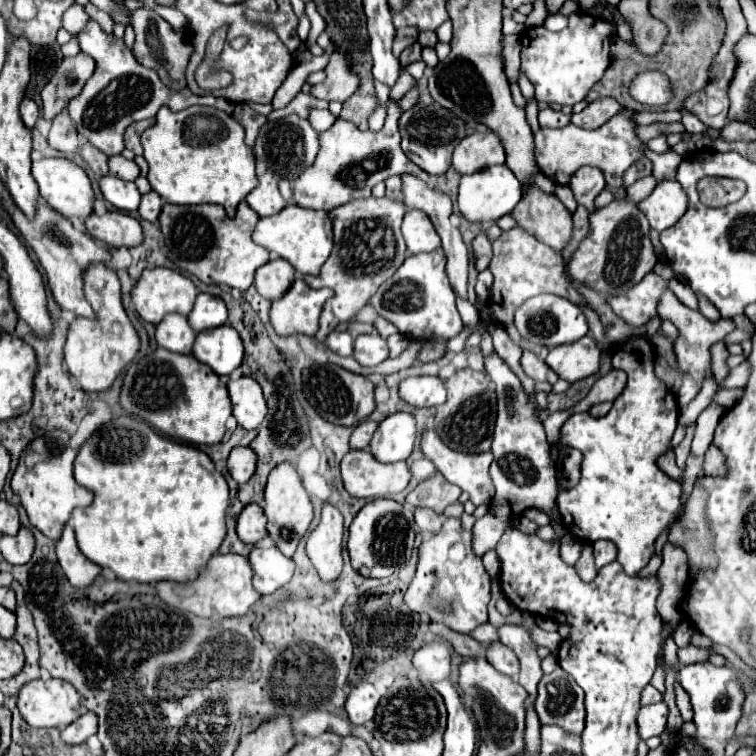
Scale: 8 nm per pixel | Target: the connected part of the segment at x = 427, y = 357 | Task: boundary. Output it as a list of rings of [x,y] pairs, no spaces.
[[[432,340],[426,342],[422,346],[422,350],[418,352],[418,364],[426,364],[426,362],[434,362],[438,358],[442,358],[446,352],[446,340]]]

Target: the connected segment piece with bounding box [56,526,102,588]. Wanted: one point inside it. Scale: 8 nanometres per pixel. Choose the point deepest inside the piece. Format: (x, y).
(80, 572)

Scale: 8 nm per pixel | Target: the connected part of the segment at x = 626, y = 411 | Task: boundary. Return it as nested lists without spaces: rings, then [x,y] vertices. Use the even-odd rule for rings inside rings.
[[[630,338],[620,344],[612,356],[612,364],[628,374],[628,384],[614,400],[612,410],[602,418],[594,418],[588,412],[576,412],[560,430],[560,442],[580,450],[584,460],[580,482],[572,490],[558,490],[556,504],[562,514],[562,524],[574,538],[582,538],[586,542],[614,542],[618,548],[618,562],[622,564],[624,572],[628,576],[636,576],[654,554],[654,540],[666,526],[674,522],[680,508],[680,484],[656,466],[656,458],[670,450],[670,440],[678,424],[678,404],[664,382],[654,376],[654,352],[646,338]]]

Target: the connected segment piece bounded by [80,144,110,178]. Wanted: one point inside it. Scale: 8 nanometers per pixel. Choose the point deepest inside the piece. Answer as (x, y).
(93, 157)

